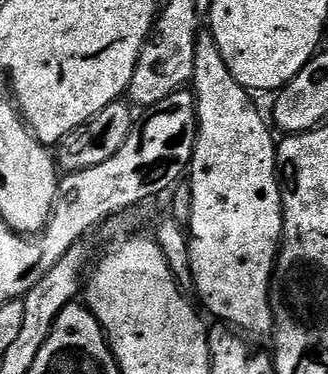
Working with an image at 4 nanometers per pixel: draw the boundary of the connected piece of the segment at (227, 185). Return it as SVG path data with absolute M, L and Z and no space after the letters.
M204 29L200 31L199 36L197 37L197 45L195 46L195 52L193 53L193 77L190 81L190 86L193 88L193 94L195 97L195 116L199 118L199 131L195 135L195 152L191 158L191 165L189 168L189 182L192 189L192 221L189 228L189 242L191 245L191 278L193 280L194 290L199 290L199 295L203 298L203 303L216 315L216 320L222 321L224 324L230 325L232 328L238 329L240 332L246 333L248 336L251 335L267 335L270 336L273 331L273 324L275 321L275 314L271 312L271 292L273 290L273 276L275 273L275 264L279 257L279 248L283 241L283 188L281 186L281 180L279 177L279 167L275 163L275 153L277 150L277 139L274 139L271 136L272 128L269 126L267 128L267 123L263 120L263 115L259 112L259 107L254 103L252 92L248 91L246 87L235 80L233 73L229 73L229 65L225 65L225 57L221 57L221 49L217 49L217 41L213 38L210 33L210 30Z

